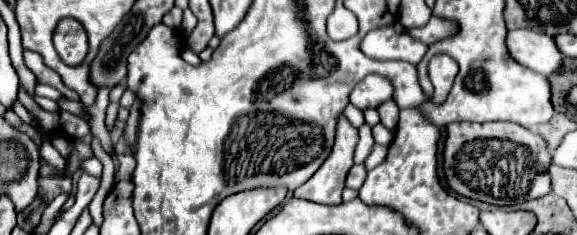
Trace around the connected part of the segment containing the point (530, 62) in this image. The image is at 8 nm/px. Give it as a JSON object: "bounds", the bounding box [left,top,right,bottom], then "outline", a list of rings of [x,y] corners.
{"bounds":[506,29,560,75],"outline":[[[532,29],[508,31],[506,47],[514,61],[540,75],[550,75],[560,69],[560,51],[556,49],[554,39],[546,33],[538,33]]]}

